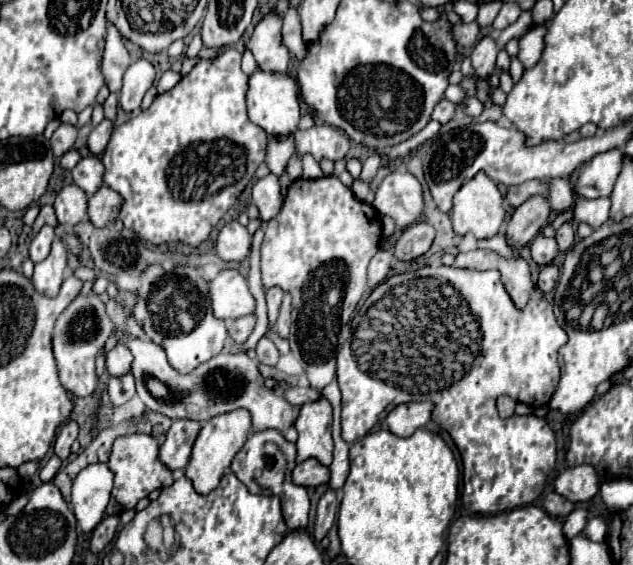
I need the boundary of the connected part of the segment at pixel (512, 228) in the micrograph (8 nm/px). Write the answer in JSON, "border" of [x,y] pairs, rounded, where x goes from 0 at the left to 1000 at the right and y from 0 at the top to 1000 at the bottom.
{"border":[[[842,347],[829,361],[823,361],[798,400],[798,414],[810,435],[836,432],[855,407],[858,396],[867,393],[870,361],[861,347]]]}

